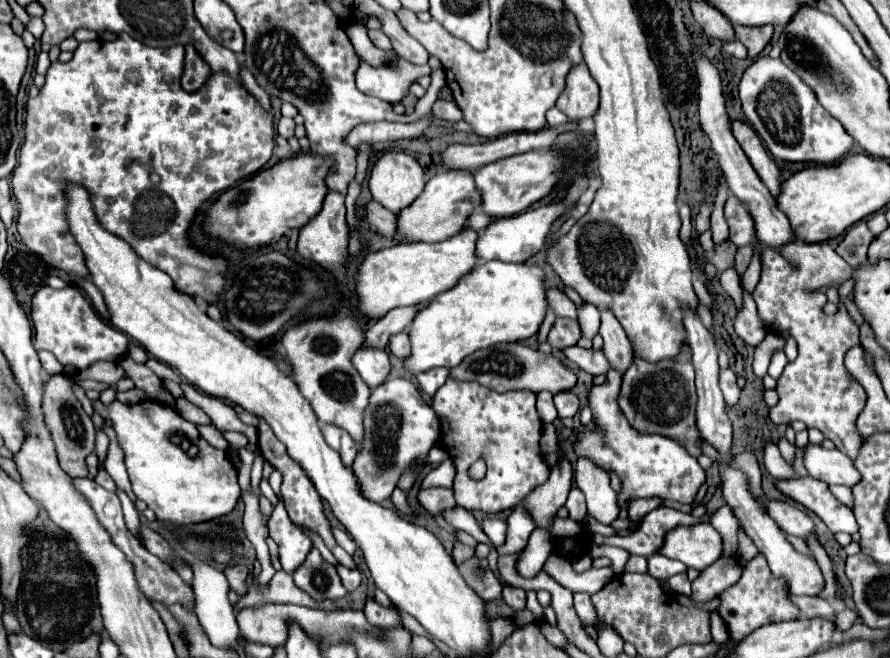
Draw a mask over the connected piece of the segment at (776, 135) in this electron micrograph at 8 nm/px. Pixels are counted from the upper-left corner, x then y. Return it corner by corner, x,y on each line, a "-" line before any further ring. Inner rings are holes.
761,56
751,64
741,78
739,98
751,126
777,160
835,164
853,148
855,140
835,118
825,118
827,112
817,104
813,90
781,60

